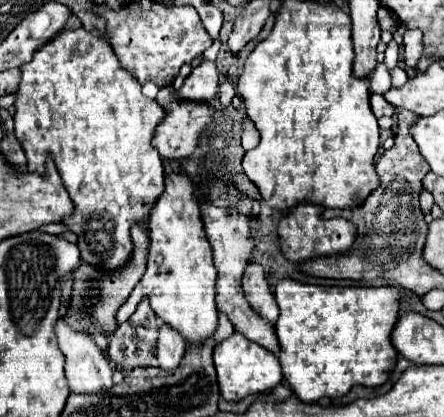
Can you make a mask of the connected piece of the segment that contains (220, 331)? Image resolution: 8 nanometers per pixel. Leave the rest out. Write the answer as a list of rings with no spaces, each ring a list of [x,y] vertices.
[[[219,314],[219,326],[217,326],[215,334],[213,334],[213,340],[215,340],[215,342],[221,342],[221,340],[229,338],[233,332],[235,332],[235,330],[233,330],[233,324],[229,322],[229,318],[227,318],[225,314]]]

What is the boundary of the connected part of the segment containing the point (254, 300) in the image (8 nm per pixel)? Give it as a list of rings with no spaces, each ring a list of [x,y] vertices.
[[[249,262],[243,274],[243,292],[253,310],[257,310],[263,318],[269,322],[275,322],[279,316],[279,308],[275,302],[275,296],[269,290],[269,284],[265,280],[263,266],[257,262]]]

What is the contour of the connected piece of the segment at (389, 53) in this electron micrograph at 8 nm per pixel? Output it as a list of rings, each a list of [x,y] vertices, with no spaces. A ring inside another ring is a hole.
[[[391,40],[387,44],[387,50],[385,50],[385,66],[391,70],[397,66],[397,54],[399,54],[399,46],[395,40]]]

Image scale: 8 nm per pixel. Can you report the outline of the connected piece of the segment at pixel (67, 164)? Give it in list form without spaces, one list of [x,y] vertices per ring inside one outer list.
[[[87,30],[61,32],[53,42],[47,42],[33,54],[33,60],[21,68],[23,80],[17,90],[15,104],[15,136],[27,154],[29,172],[45,172],[47,156],[53,158],[57,172],[73,200],[73,214],[61,222],[79,236],[77,246],[81,260],[103,268],[123,268],[133,252],[131,226],[147,224],[149,204],[153,204],[163,188],[163,162],[159,152],[151,146],[155,128],[163,122],[165,110],[151,98],[145,98],[141,84],[119,66],[115,52],[111,50],[107,36]]]

